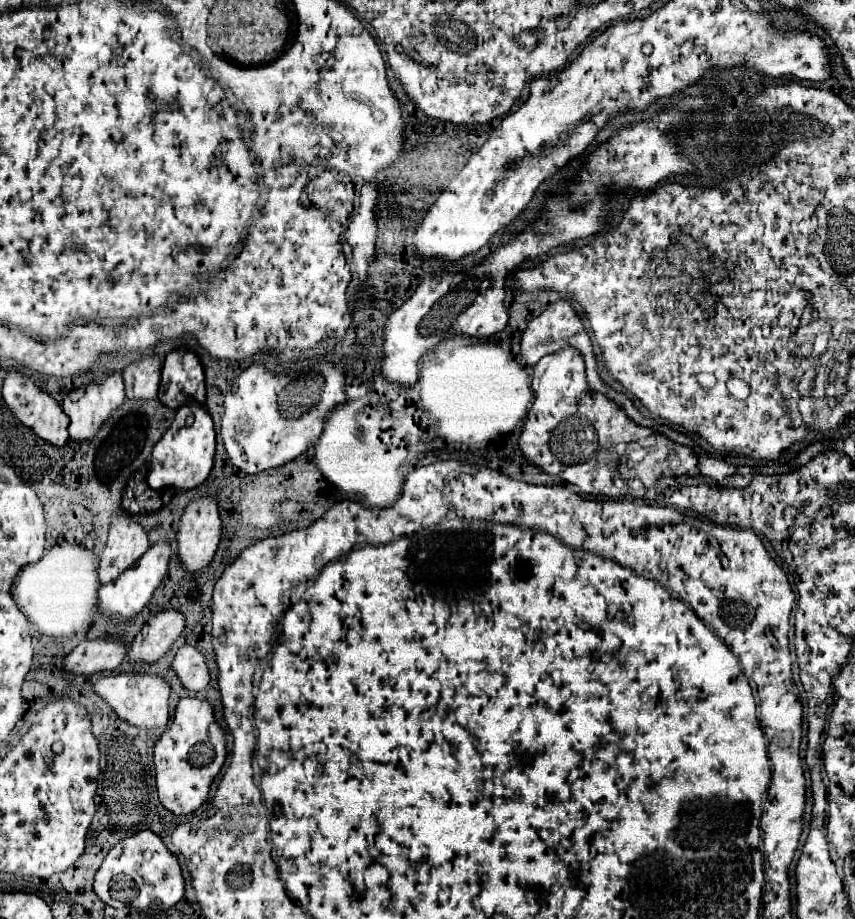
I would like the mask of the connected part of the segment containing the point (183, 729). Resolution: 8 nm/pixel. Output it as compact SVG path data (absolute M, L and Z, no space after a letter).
M182 698L172 724L154 748L156 786L162 806L174 814L190 814L204 804L210 784L226 760L226 732L216 722L214 708L200 698Z

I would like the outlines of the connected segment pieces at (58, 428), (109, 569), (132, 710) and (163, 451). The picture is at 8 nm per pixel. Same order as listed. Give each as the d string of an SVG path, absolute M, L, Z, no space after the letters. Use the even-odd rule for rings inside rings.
M10 370L4 378L4 386L2 386L2 398L8 404L8 408L12 410L14 418L18 422L22 422L24 426L32 428L36 432L36 436L40 436L42 440L54 444L54 446L62 446L68 442L68 416L64 414L62 406L58 400L54 400L46 390L42 390L40 386L36 386L32 382L30 376L26 376L20 370Z
M120 508L120 512L110 522L108 542L100 558L100 582L108 584L114 580L114 576L120 576L126 568L132 568L134 562L140 560L140 556L150 546L146 530Z
M120 672L120 674L104 674L96 680L94 690L112 706L116 716L132 726L138 728L158 728L162 730L168 722L168 698L170 698L170 684L156 676L144 672Z
M186 400L186 404L176 408L170 428L160 438L160 442L154 446L150 472L148 472L148 484L154 490L160 490L164 486L174 486L178 490L190 490L208 478L212 464L214 464L212 416L208 414L204 404Z

